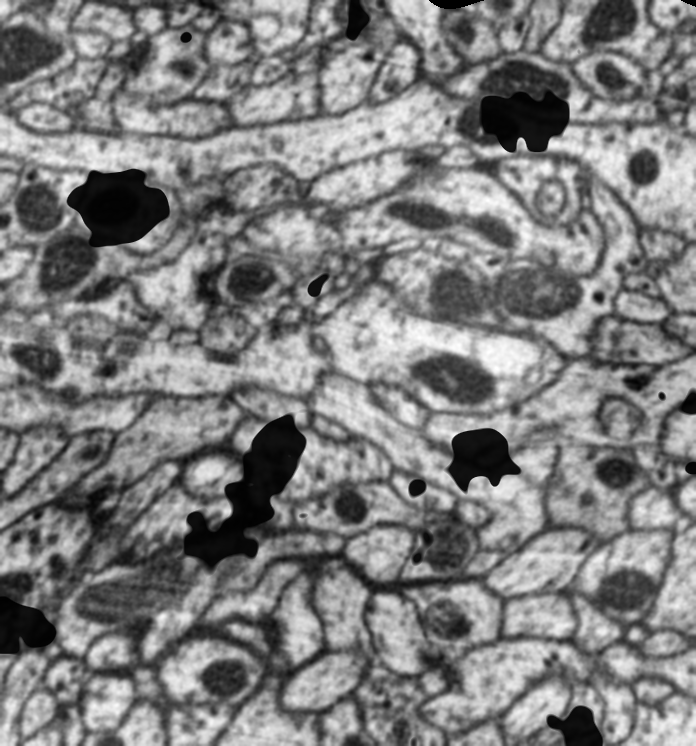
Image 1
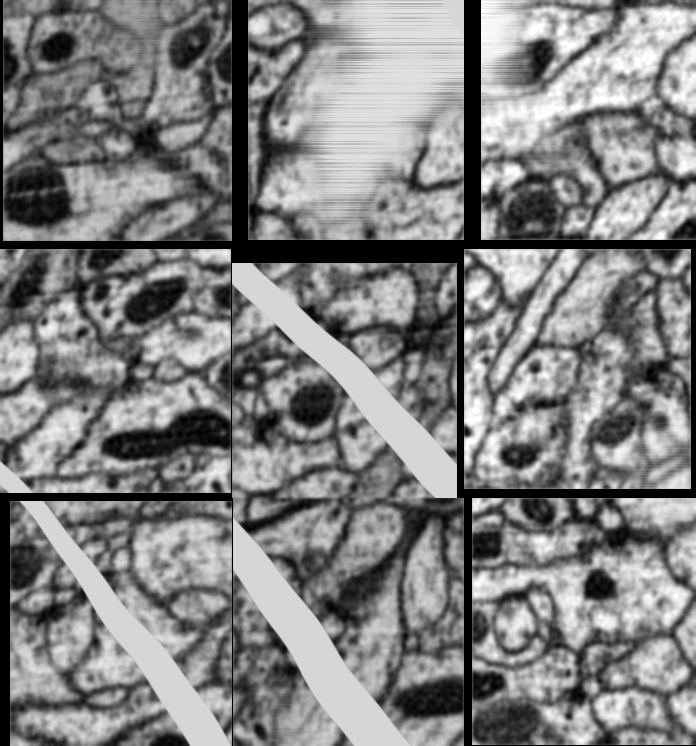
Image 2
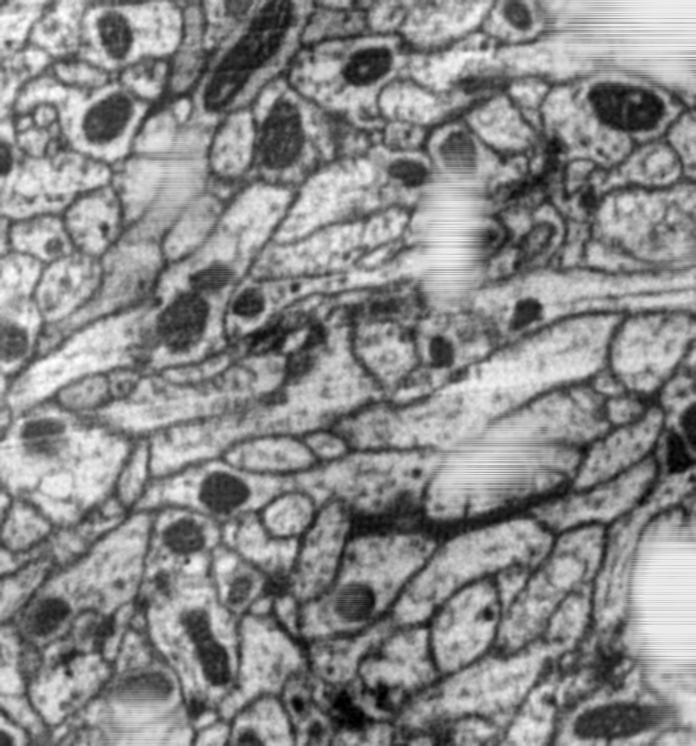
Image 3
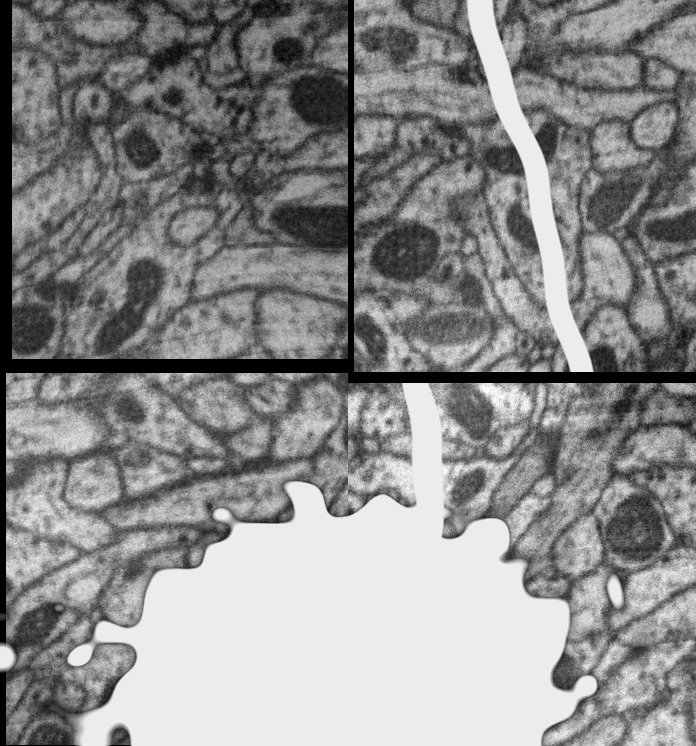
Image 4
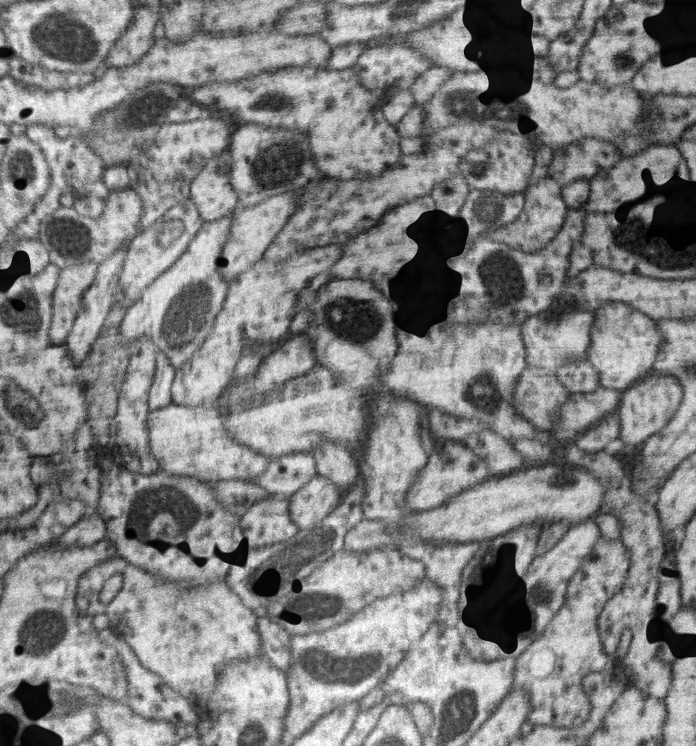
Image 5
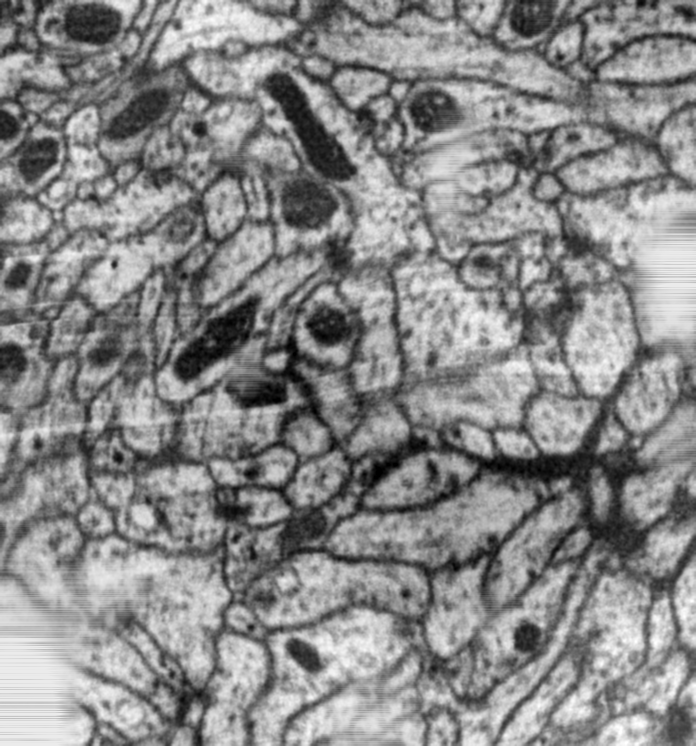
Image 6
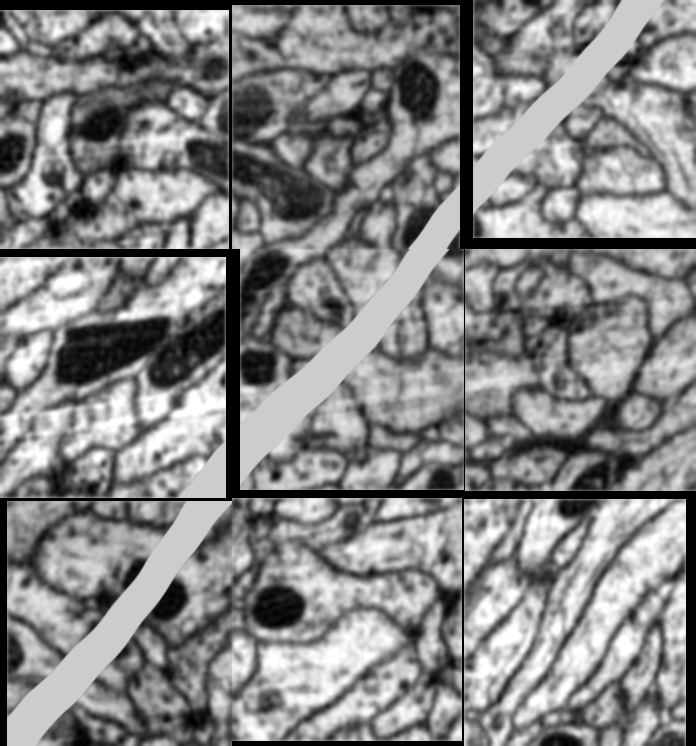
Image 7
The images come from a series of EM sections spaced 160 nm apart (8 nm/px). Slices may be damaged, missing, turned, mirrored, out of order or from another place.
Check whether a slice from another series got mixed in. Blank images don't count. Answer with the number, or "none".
none

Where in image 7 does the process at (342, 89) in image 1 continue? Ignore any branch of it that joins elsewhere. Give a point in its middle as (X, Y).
(216, 218)

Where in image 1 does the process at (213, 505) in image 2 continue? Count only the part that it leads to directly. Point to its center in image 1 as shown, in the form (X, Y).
(558, 306)

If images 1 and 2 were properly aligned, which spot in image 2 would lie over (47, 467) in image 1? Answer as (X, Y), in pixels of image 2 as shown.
(531, 305)

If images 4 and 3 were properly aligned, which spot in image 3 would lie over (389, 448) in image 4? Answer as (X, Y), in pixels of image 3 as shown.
(47, 66)

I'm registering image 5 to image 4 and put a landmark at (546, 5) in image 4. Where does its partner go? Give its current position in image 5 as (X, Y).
(184, 392)

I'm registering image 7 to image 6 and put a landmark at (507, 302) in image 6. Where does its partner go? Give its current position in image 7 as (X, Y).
(522, 323)

